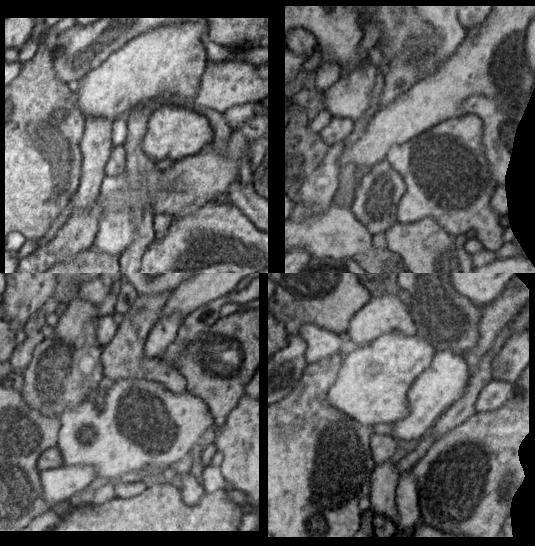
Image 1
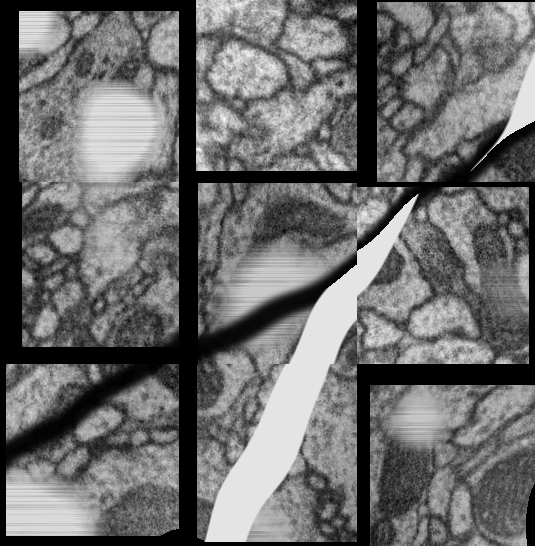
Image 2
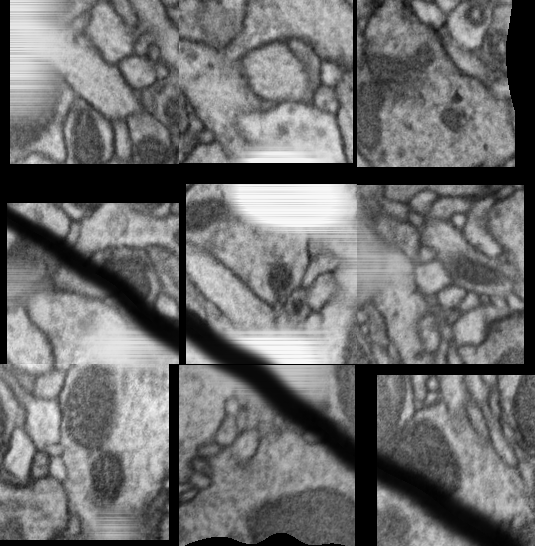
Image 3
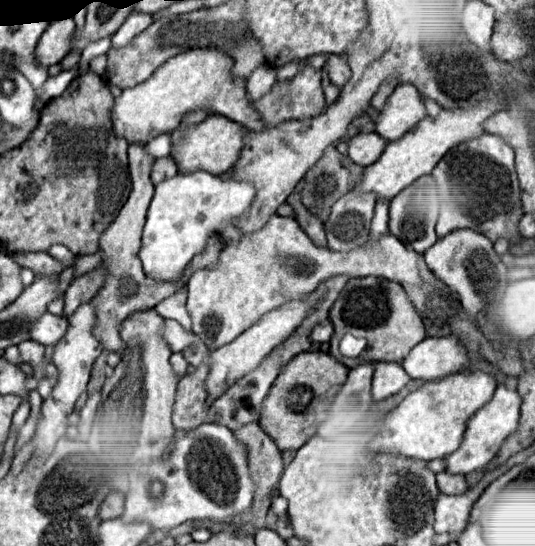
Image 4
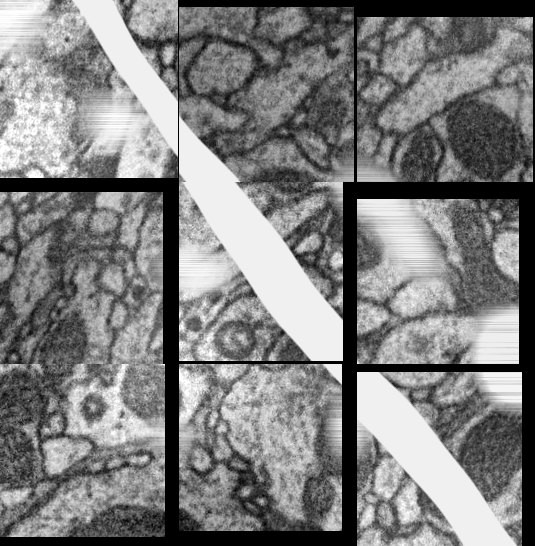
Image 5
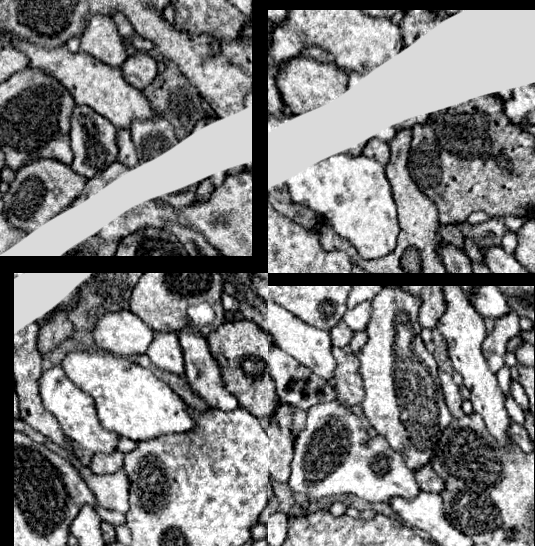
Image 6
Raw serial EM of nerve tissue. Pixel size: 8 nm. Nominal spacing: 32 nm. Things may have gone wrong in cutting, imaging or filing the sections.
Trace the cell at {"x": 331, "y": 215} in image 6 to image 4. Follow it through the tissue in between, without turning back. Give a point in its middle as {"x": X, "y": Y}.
{"x": 184, "y": 212}

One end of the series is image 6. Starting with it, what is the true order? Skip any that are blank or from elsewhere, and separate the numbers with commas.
6, 4, 3, 5, 2, 1

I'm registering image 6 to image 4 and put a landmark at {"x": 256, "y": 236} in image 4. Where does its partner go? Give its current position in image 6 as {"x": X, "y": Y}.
{"x": 284, "y": 218}

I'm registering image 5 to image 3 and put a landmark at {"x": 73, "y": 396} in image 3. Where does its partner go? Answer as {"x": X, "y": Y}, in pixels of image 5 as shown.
{"x": 364, "y": 452}

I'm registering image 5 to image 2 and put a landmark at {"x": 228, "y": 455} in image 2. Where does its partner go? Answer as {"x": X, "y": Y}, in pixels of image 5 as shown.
{"x": 192, "y": 462}

